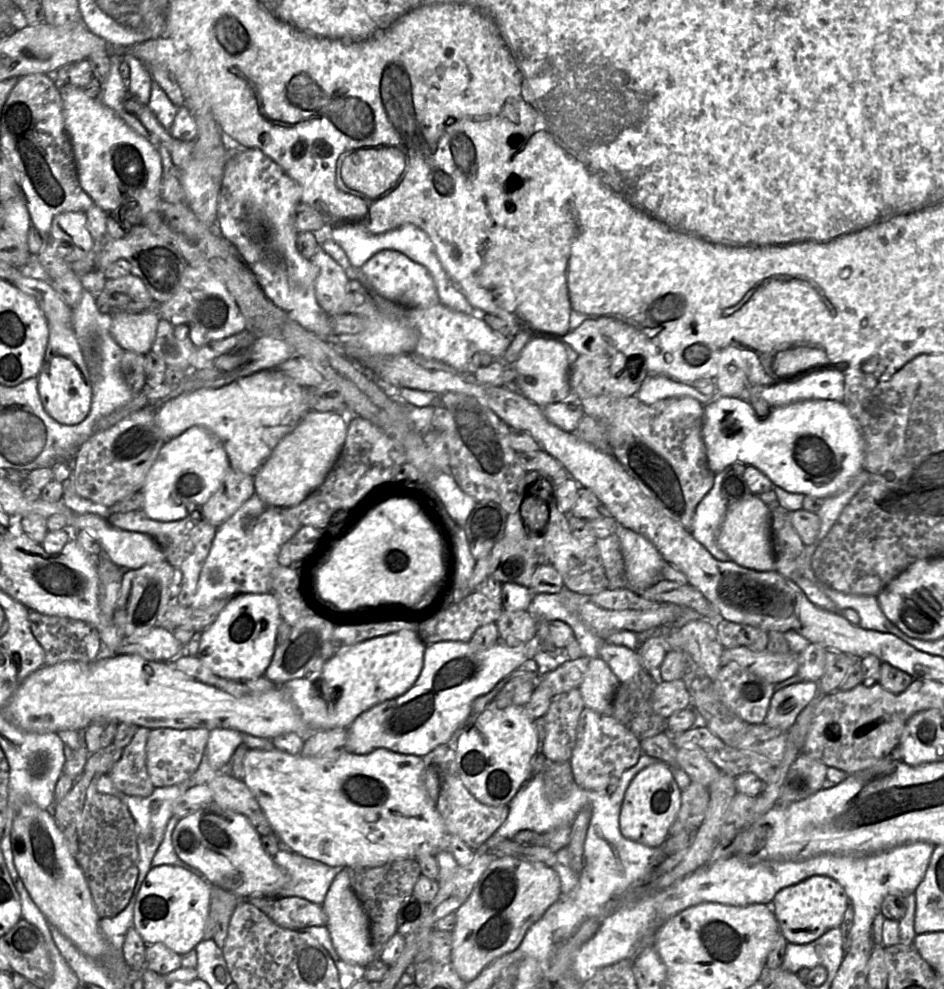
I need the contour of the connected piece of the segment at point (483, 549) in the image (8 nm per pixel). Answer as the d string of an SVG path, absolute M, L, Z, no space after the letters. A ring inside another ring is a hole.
M492 501L476 503L463 527L470 552L476 561L490 555L495 544L504 537L506 520L506 512L497 503Z

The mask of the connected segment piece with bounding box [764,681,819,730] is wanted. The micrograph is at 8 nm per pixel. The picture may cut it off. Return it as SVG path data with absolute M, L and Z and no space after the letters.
M818 681L791 684L776 691L771 698L764 723L788 730L818 692Z

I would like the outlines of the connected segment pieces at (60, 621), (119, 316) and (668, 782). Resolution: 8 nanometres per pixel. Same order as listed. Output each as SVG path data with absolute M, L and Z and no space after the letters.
M30 611L31 631L45 652L45 665L64 661L91 663L98 659L101 641L98 632L81 620Z
M114 313L111 335L124 351L145 356L151 351L160 319L158 313Z
M652 764L640 771L627 788L621 806L619 827L622 835L647 847L659 847L668 837L681 807L681 790L668 766Z

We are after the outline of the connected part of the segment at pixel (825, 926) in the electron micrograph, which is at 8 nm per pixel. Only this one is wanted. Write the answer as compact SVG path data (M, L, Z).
M812 876L786 887L774 896L770 904L787 943L800 945L815 941L831 929L840 928L848 905L849 898L842 886L826 876Z

